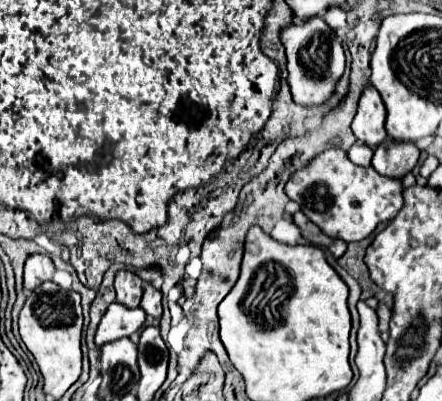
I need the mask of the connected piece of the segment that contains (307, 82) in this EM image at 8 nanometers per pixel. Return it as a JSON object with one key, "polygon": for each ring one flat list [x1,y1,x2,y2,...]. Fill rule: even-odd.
{"polygon":[[313,16,303,22,293,22,281,28,279,38,287,52,287,70,289,70,289,86,293,100,303,106,323,104,335,90,337,80,345,70,345,54,341,44,337,42,335,32,325,24,323,18]]}

